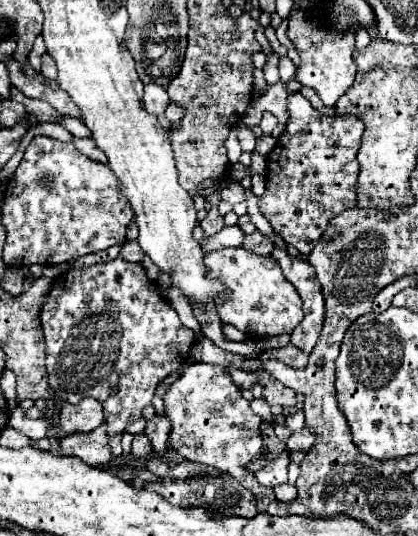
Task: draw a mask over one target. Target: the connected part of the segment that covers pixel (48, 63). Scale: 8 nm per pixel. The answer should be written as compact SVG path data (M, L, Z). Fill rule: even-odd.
M45 53L43 57L41 57L41 75L43 77L47 77L47 79L55 79L57 77L57 69L55 69L55 61Z

